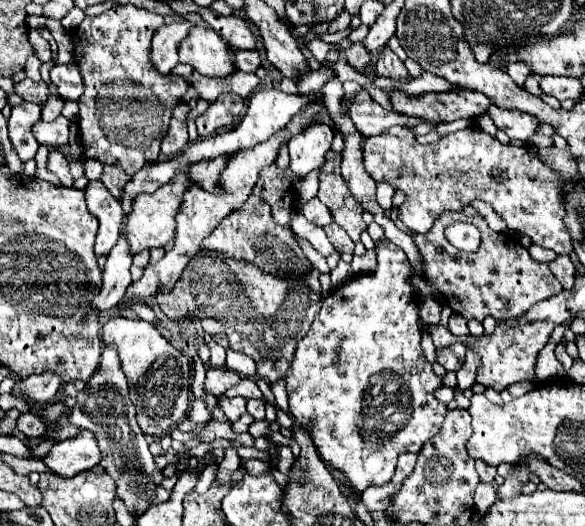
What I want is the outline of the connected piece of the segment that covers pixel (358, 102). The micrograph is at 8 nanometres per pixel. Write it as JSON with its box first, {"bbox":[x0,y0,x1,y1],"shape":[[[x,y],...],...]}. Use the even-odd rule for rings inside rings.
{"bbox":[349,91,423,137],"shape":[[[359,91],[355,95],[353,103],[349,105],[349,117],[351,117],[355,129],[363,137],[381,135],[383,131],[387,131],[393,125],[415,127],[415,125],[423,123],[423,119],[411,119],[411,117],[399,115],[395,111],[383,109],[377,101],[373,101],[373,97],[367,91]]]}

